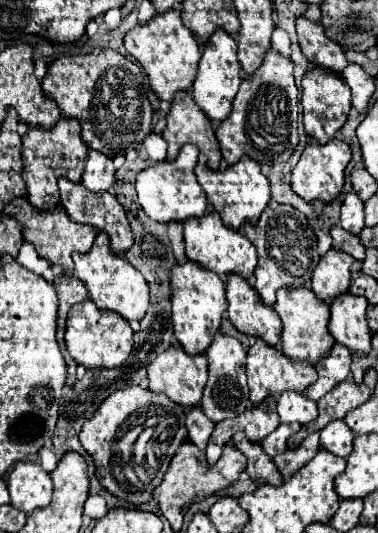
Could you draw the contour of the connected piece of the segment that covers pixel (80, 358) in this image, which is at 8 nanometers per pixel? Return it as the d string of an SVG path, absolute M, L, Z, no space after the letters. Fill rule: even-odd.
M86 300L82 304L76 304L68 312L68 322L66 322L66 334L64 334L66 350L74 358L76 364L84 368L118 368L126 362L128 354L132 352L134 340L132 340L132 330L122 316L116 312L108 310L98 310L94 302Z

